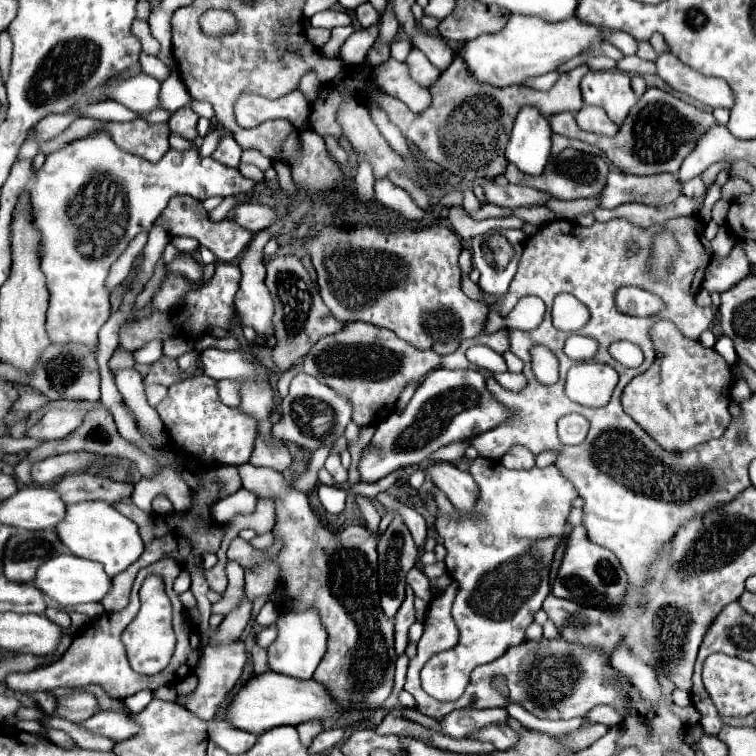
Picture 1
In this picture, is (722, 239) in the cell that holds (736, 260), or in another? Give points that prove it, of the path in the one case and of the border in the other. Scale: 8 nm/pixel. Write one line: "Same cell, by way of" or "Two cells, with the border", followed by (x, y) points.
Two cells, with the border (713, 259), (724, 259), (729, 254), (729, 251), (731, 247), (733, 247), (735, 242)

